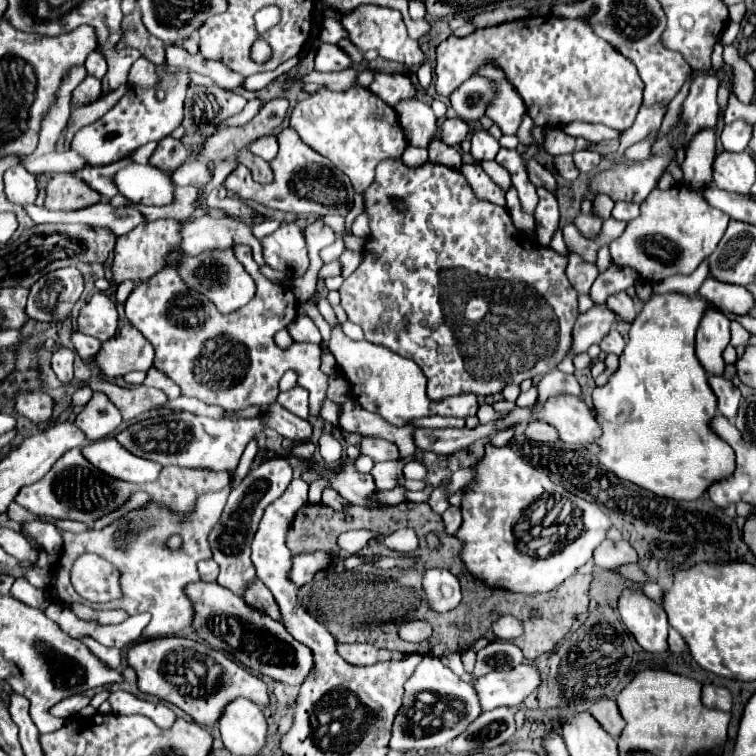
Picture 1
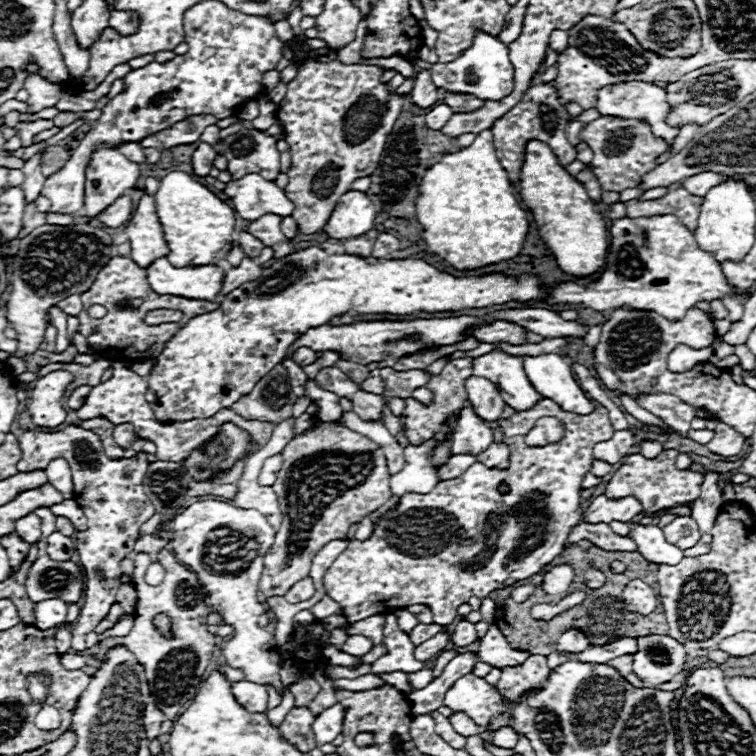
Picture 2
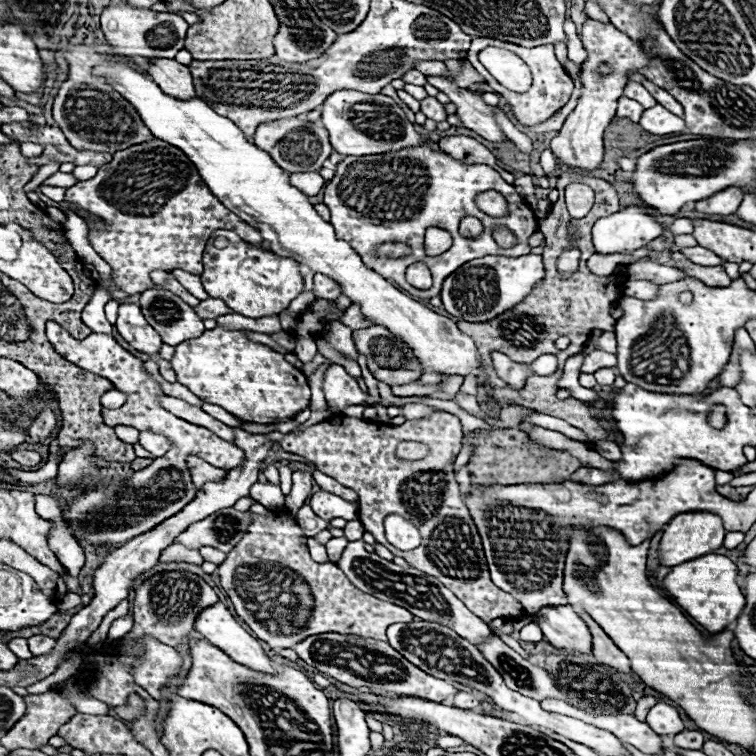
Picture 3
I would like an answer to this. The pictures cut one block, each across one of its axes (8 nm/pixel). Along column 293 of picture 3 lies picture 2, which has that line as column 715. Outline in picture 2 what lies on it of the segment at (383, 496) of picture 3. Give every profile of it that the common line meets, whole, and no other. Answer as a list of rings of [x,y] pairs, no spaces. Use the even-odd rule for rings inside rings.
[[[718,424],[718,428],[714,430],[714,438],[706,446],[710,452],[720,454],[720,456],[736,456],[742,452],[744,440],[746,438],[740,432],[736,432],[734,428],[730,428],[726,424]]]

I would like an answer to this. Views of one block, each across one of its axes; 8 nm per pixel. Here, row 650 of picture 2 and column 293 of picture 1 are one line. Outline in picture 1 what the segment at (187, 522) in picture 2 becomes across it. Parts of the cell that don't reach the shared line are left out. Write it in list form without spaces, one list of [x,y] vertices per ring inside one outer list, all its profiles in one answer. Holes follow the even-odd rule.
[[[282,222],[280,228],[262,240],[264,260],[270,268],[284,272],[290,280],[308,270],[308,252],[300,228],[294,222]]]

